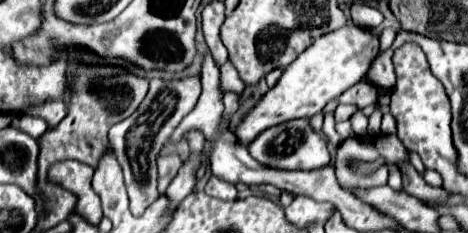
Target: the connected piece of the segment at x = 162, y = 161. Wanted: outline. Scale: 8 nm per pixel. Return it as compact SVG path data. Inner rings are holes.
M170 154L170 156L164 156L164 158L158 158L158 192L164 194L168 184L172 182L172 178L176 176L178 168L182 166L180 158L176 154Z

